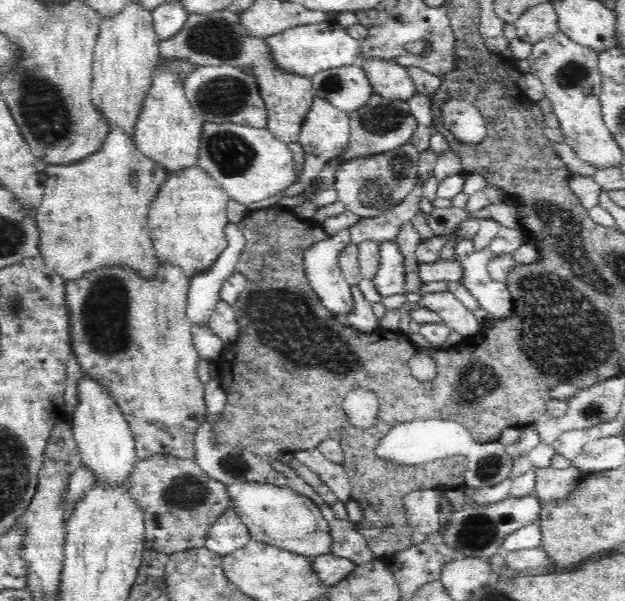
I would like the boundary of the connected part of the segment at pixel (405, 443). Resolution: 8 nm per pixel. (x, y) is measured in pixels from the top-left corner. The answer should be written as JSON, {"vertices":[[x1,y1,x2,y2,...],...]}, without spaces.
{"vertices":[[421,420,421,422,397,424,374,447,375,454,393,466,421,466,443,458,443,454,463,456,468,462,468,468,465,472,466,487,475,488,503,482,510,475,515,462,501,441,483,443,473,440,471,433,461,424,441,422,441,420,427,420,427,422]]}

